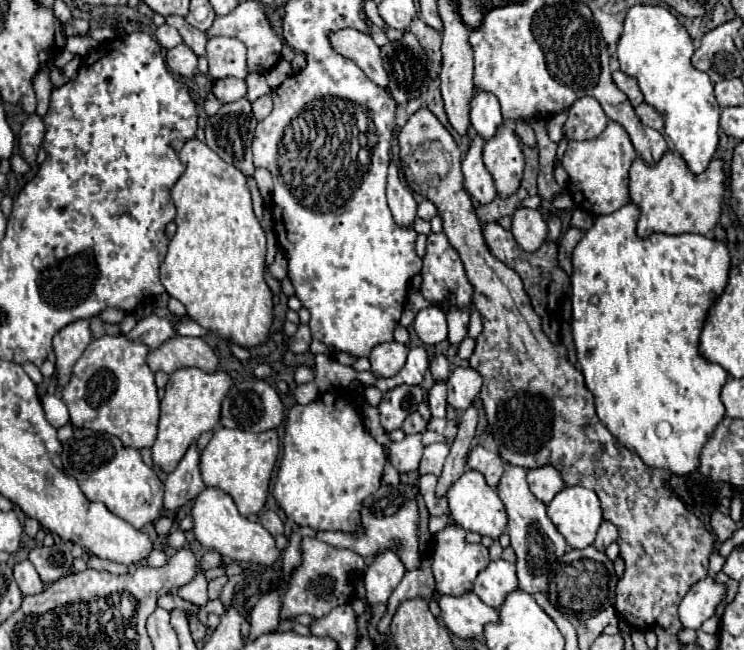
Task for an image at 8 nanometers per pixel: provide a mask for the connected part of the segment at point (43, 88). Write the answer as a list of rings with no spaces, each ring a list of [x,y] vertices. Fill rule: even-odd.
[[[41,70],[35,78],[35,94],[37,94],[37,116],[45,116],[51,102],[51,70]]]

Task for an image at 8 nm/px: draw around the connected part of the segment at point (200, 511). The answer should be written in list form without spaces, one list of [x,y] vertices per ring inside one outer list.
[[[205,488],[193,502],[193,532],[195,538],[209,550],[215,550],[233,562],[247,562],[247,564],[257,564],[263,568],[271,568],[279,560],[279,550],[275,546],[275,538],[259,524],[251,522],[245,516],[237,512],[237,506],[233,500],[223,494],[217,488]]]

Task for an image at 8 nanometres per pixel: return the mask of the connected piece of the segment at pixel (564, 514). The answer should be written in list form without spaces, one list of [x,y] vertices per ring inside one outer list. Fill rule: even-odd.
[[[583,486],[563,488],[547,506],[547,514],[571,548],[587,548],[603,522],[599,498]]]

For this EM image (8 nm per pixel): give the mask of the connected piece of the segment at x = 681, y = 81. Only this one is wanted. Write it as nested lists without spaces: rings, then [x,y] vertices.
[[[637,4],[627,10],[623,34],[617,42],[617,58],[621,72],[633,76],[645,96],[665,120],[665,134],[673,140],[675,150],[687,162],[689,170],[701,174],[717,152],[719,104],[713,94],[709,76],[691,64],[695,52],[693,40],[683,24],[663,6]]]

